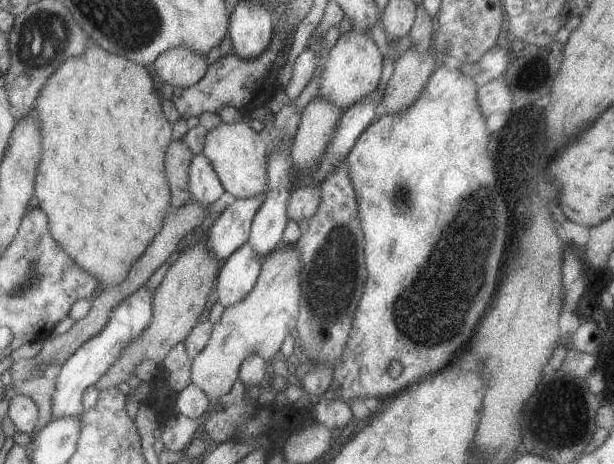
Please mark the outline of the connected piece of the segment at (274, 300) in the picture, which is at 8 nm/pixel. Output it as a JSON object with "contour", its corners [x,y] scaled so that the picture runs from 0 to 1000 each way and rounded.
{"contour":[[[469,526],[451,541],[438,545],[427,558],[425,586],[415,616],[391,649],[366,662],[362,683],[349,698],[344,728],[331,759],[313,776],[313,823],[318,825],[344,864],[358,860],[376,841],[376,832],[389,817],[391,789],[409,765],[427,767],[443,780],[458,759],[464,728],[477,716],[485,692],[489,642],[492,640],[490,584],[493,582],[492,552],[479,526]]]}

